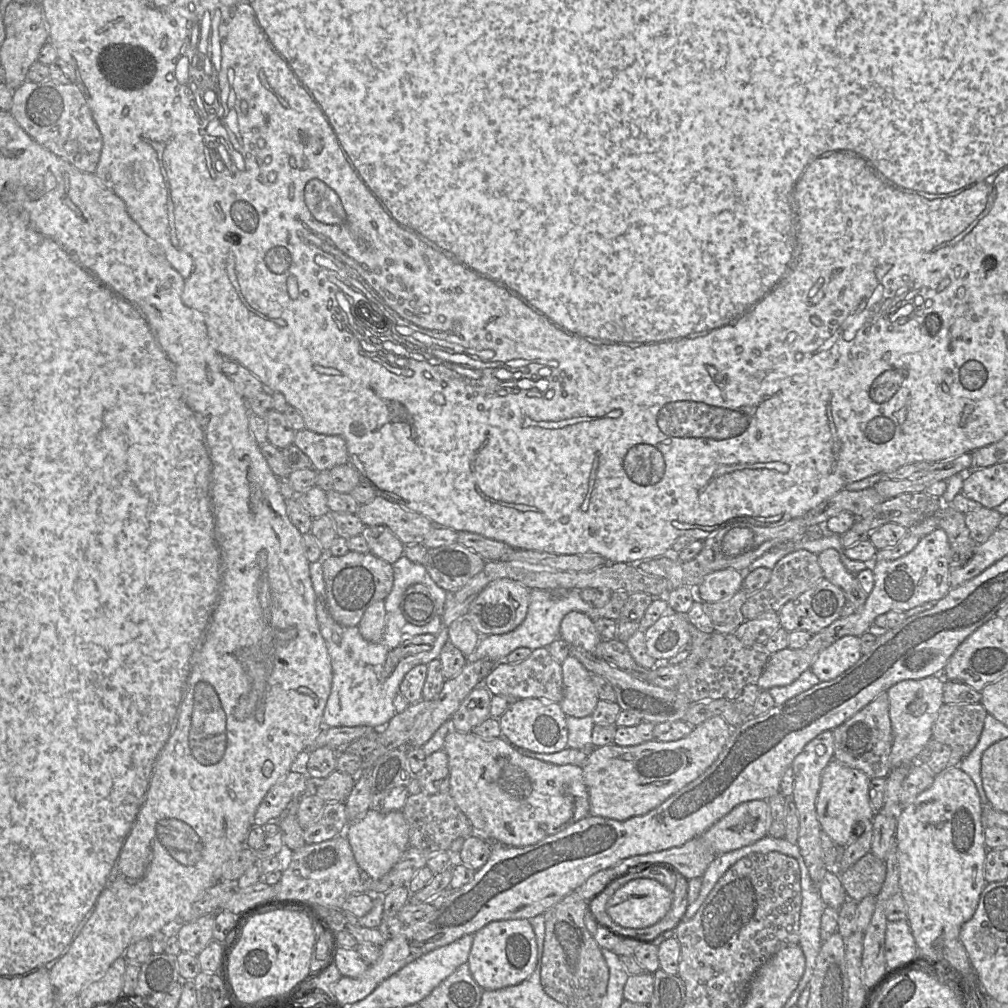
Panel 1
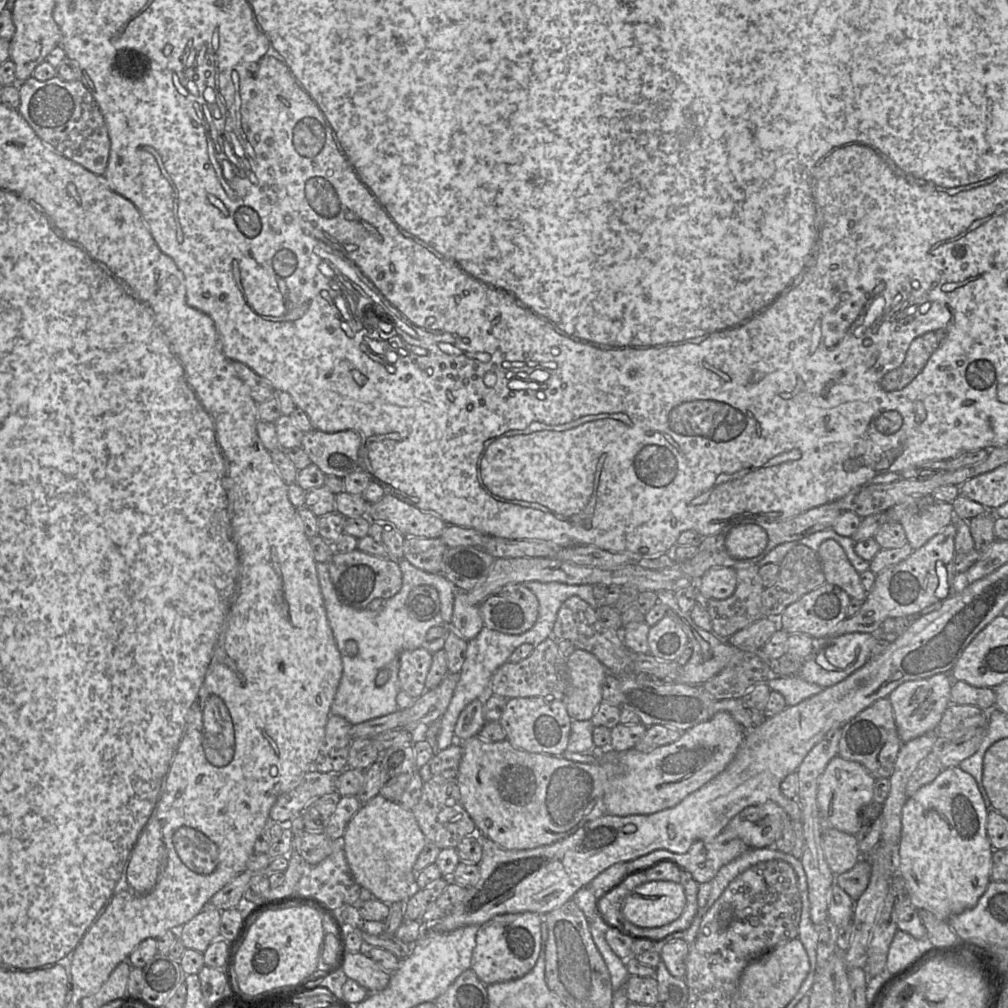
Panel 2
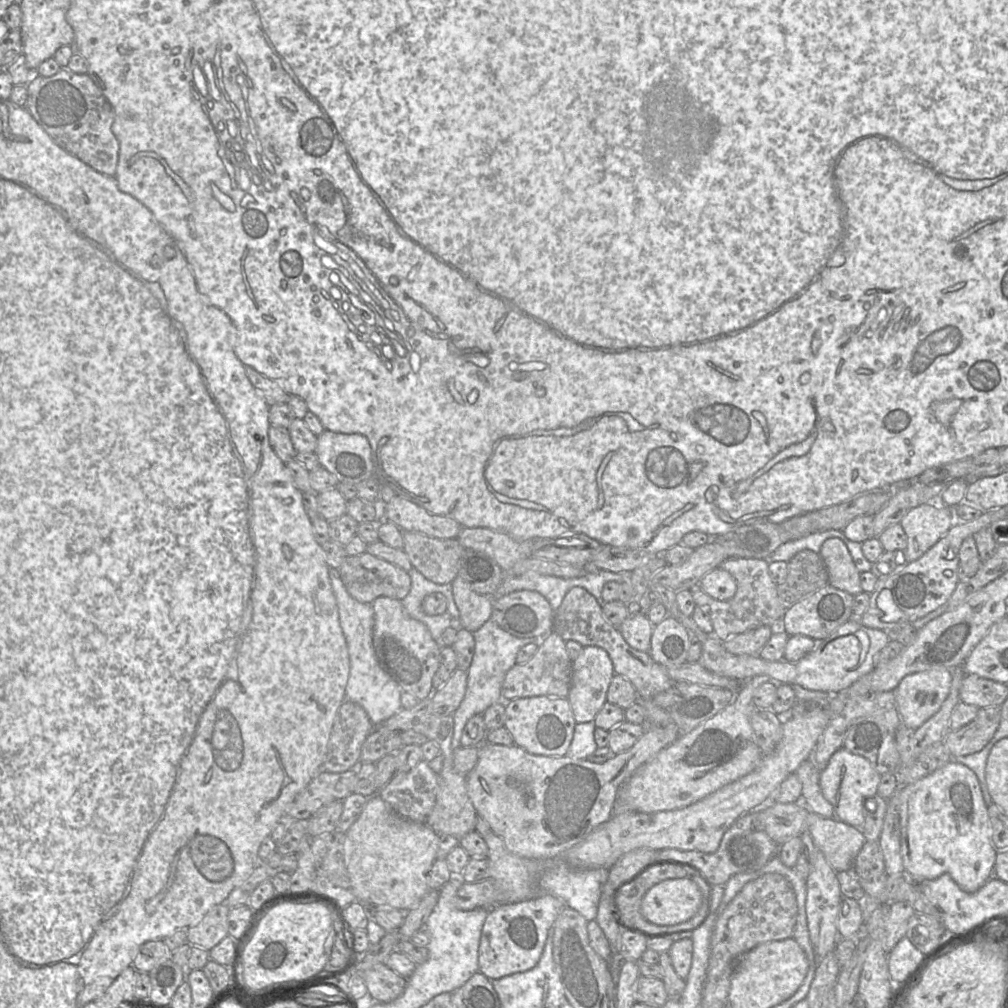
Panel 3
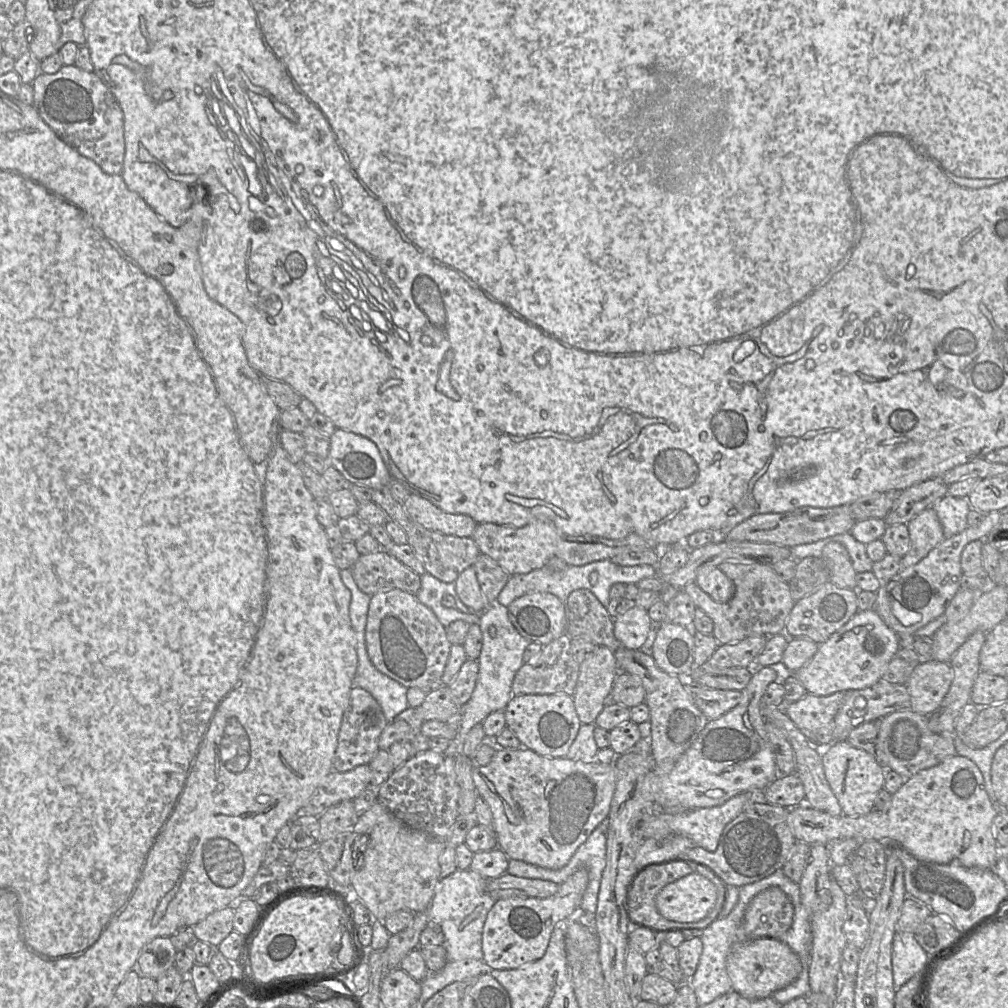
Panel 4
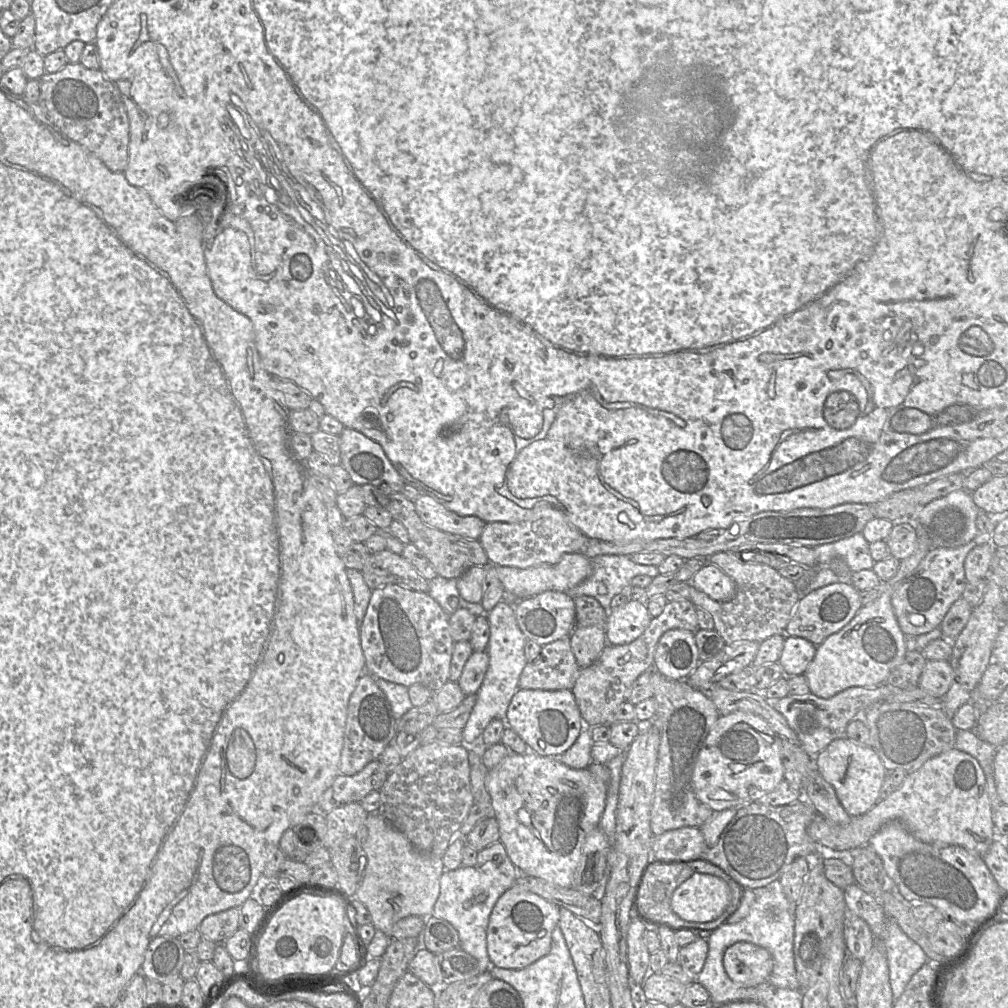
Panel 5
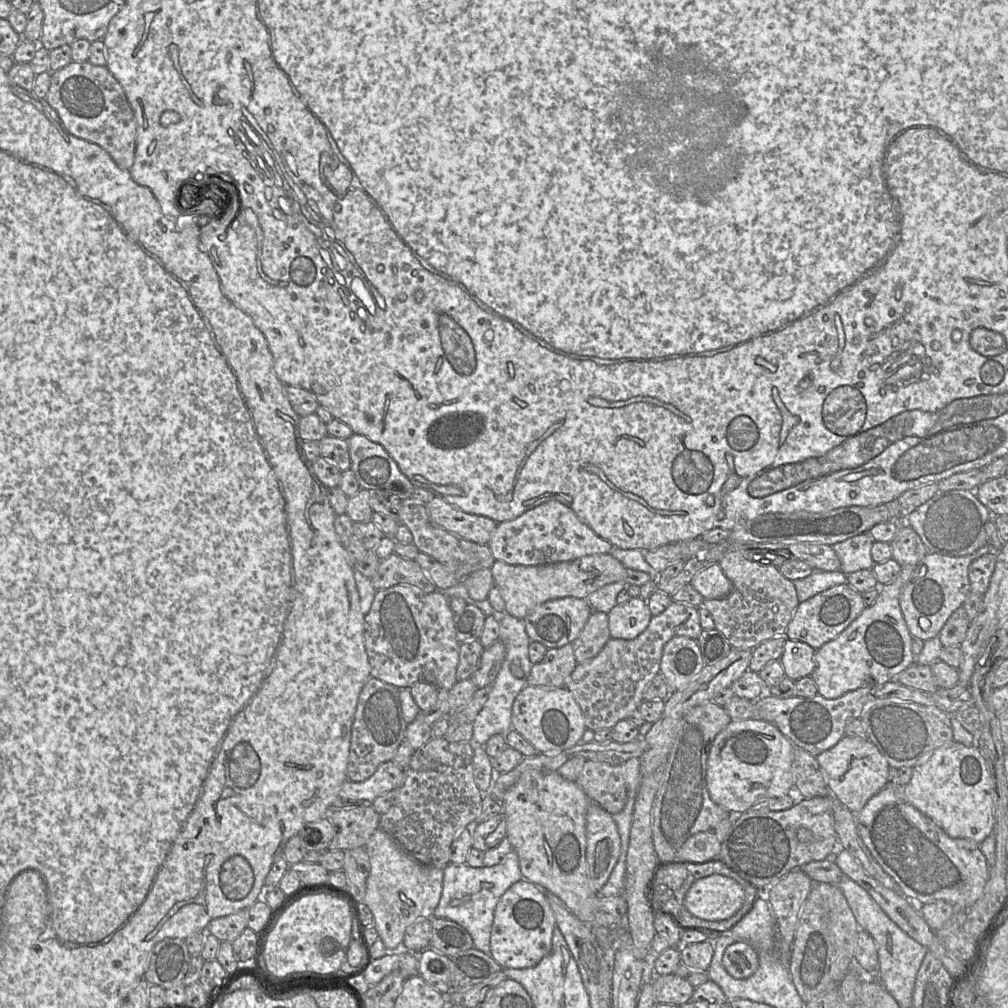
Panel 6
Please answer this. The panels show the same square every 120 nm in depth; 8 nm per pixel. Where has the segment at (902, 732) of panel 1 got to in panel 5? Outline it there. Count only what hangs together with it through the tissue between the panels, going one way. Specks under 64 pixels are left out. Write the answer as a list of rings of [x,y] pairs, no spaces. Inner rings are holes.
[[[927,660],[918,687],[935,698],[942,699],[953,683],[953,669],[949,661]]]

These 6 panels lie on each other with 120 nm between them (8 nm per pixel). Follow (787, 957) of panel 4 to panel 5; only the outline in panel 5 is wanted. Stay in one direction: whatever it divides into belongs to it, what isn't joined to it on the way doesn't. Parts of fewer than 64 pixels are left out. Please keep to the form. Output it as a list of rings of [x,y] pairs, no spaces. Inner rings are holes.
[[[746,941],[728,947],[723,957],[724,969],[735,983],[754,987],[768,981],[773,959],[769,951]]]

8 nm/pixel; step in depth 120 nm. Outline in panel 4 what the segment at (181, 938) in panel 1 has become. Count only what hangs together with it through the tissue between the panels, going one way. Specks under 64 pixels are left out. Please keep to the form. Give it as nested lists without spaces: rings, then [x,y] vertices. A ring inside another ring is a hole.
[[[234,905],[215,911],[193,926],[198,940],[217,948],[233,931]]]

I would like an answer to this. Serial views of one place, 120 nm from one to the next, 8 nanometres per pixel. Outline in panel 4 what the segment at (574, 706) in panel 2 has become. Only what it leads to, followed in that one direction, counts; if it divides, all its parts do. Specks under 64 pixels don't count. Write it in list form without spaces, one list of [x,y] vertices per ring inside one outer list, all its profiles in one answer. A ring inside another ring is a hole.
[[[597,646],[579,666],[574,705],[580,722],[593,724],[610,701],[613,683],[619,673],[618,665],[609,648]]]

